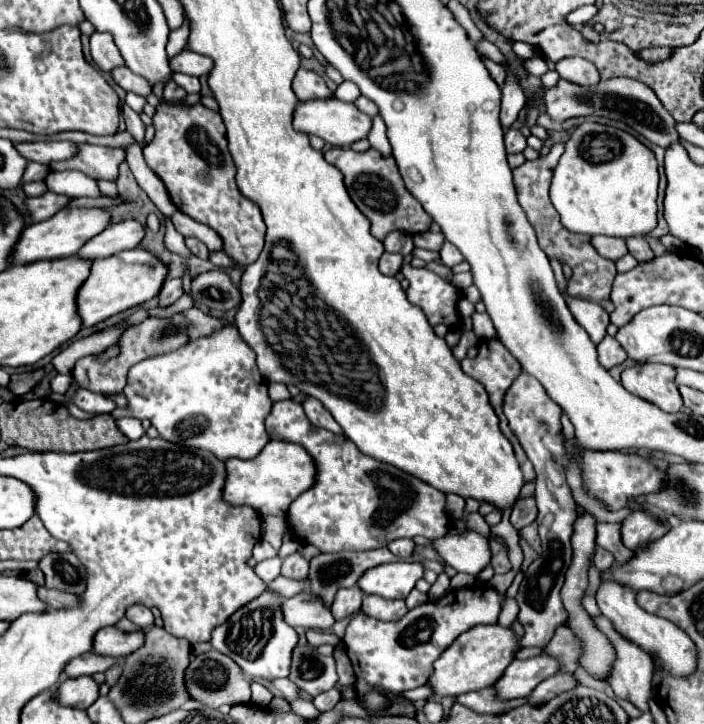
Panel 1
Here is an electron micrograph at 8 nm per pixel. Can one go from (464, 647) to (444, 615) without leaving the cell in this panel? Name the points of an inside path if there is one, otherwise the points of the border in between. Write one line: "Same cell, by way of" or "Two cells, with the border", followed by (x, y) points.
Two cells, with the border (444, 652), (448, 650), (448, 647), (452, 646), (452, 643), (455, 643), (455, 640), (461, 634), (475, 627)

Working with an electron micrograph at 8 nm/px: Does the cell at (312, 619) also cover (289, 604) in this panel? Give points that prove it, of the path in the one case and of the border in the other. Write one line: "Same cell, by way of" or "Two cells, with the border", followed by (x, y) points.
Same cell, by way of (301, 611)

